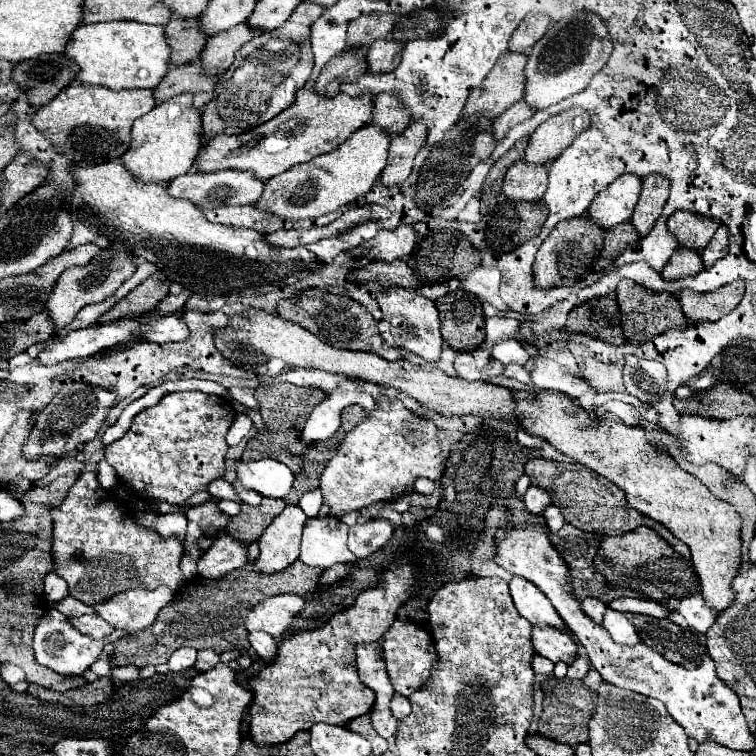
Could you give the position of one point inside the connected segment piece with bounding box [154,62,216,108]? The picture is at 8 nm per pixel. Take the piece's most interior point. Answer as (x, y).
(187, 78)

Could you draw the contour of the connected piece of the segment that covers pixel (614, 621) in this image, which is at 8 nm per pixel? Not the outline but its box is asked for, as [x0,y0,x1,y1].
[602,608,640,644]

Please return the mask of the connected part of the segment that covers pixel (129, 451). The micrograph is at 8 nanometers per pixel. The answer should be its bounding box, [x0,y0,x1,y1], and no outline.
[104,392,236,508]

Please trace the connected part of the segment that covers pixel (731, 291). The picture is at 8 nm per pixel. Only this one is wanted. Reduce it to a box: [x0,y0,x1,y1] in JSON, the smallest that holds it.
[678,280,744,322]

